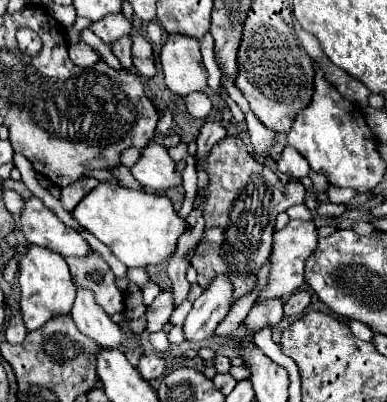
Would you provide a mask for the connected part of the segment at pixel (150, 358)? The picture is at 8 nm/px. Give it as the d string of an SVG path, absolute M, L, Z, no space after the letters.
M154 352L154 354L144 354L144 356L140 358L138 372L140 372L140 376L142 376L144 380L152 382L152 380L160 378L160 376L164 374L164 370L166 370L166 360L164 360L162 354Z

